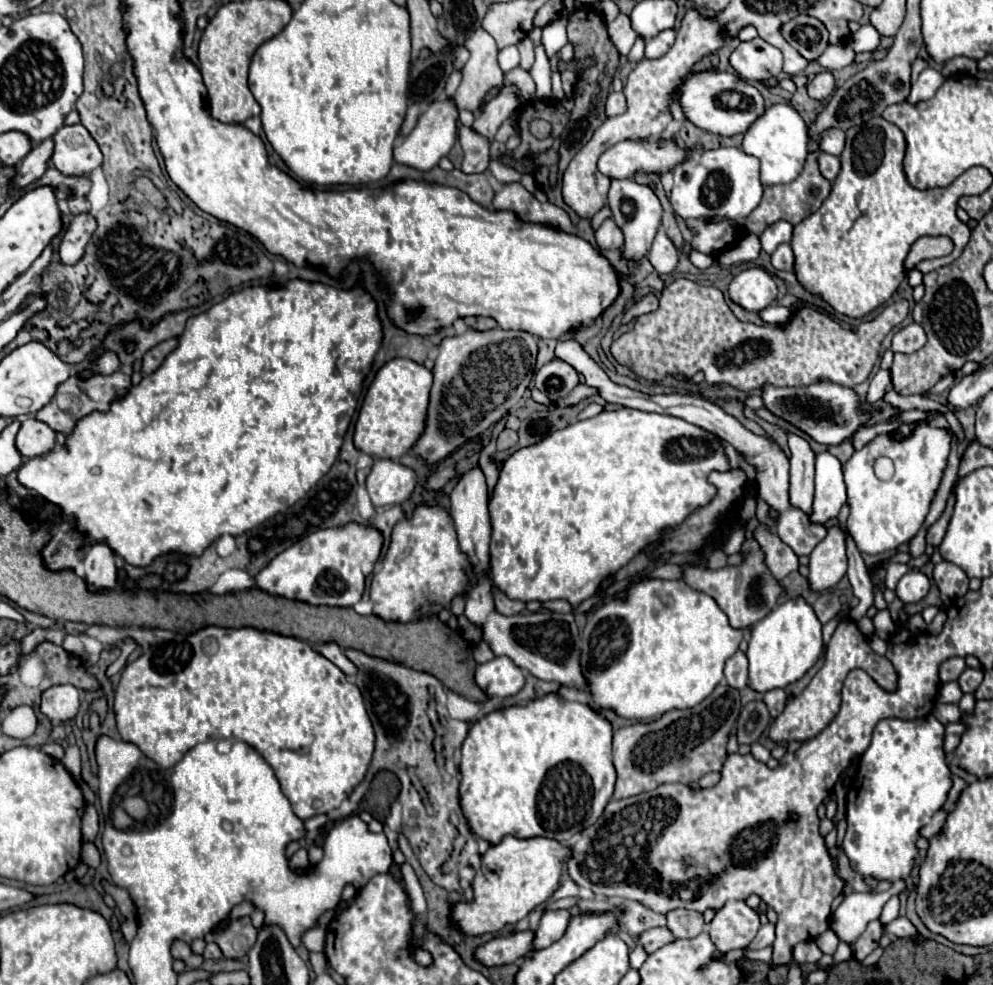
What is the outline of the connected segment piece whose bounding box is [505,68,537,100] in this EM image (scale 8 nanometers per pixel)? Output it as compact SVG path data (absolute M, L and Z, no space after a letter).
M515 68L515 70L511 70L509 74L505 74L505 84L515 84L515 86L519 86L521 96L523 96L525 100L537 100L535 82L533 82L533 78L531 78L527 72L523 72L521 68Z

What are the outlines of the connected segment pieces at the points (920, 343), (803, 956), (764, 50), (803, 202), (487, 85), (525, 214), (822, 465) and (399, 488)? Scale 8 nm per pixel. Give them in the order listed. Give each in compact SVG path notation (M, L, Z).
M911 322L909 326L901 328L895 336L893 336L893 352L903 352L903 354L913 354L917 350L921 350L927 342L925 330L921 324Z
M807 940L807 942L799 942L793 950L793 958L803 964L803 962L817 962L819 958L823 956L821 948L813 942L813 940Z
M757 36L749 42L739 42L739 46L731 52L729 62L743 80L767 82L781 74L783 56L779 48Z
M819 150L809 152L803 172L793 182L775 184L775 186L767 186L765 188L761 204L743 220L743 226L747 228L747 232L751 232L755 236L761 236L767 226L771 226L773 222L779 222L779 220L785 220L785 222L795 226L795 224L799 224L801 220L805 220L807 216L811 216L813 212L817 212L821 208L821 204L831 194L831 182L827 178L823 178L823 174L819 172L817 158L819 158Z
M475 30L467 42L471 58L463 66L463 80L455 92L459 108L475 112L485 108L485 98L493 88L503 86L503 70L497 64L495 40L485 30Z
M519 182L503 184L499 192L495 192L493 198L493 208L495 210L511 210L515 212L521 220L527 222L539 222L539 224L549 224L557 226L561 230L573 232L573 224L567 216L565 210L545 202L541 204L531 192L527 192Z
M831 452L817 454L815 462L815 500L811 520L823 524L829 518L835 518L845 504L845 482L843 470L837 456Z
M375 460L367 476L367 492L375 508L403 504L415 486L415 470L393 460Z

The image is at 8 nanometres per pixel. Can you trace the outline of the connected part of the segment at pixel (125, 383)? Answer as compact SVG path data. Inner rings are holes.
M117 370L117 372L111 374L111 376L101 376L101 374L97 374L97 376L89 378L89 380L69 378L67 382L63 382L63 384L57 388L57 394L53 396L53 400L51 400L47 406L43 406L43 408L35 414L35 418L37 418L37 420L43 420L45 424L49 424L55 432L61 432L61 434L69 436L69 434L75 430L77 422L79 422L83 416L87 416L87 414L91 414L91 412L95 412L95 410L97 410L97 412L107 412L115 400L121 400L121 398L127 396L129 388L131 388L131 378L129 378L127 374L123 374L121 370Z

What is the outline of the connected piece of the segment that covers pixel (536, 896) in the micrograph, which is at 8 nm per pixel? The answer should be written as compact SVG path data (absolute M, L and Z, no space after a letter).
M505 836L483 854L483 864L471 882L473 900L451 902L449 920L465 936L499 932L509 924L517 924L557 890L559 878L565 870L565 858L569 856L569 848L563 848L559 842L549 838L519 840Z

